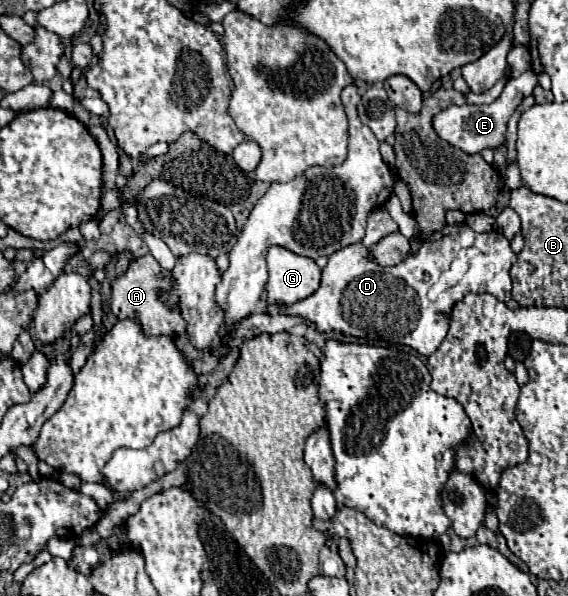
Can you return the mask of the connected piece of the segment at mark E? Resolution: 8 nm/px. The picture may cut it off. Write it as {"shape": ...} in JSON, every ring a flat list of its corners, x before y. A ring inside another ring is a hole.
{"shape":[[527,69,521,77,507,81,501,97,491,103,491,105,451,105,445,111,441,111,435,119,435,131,439,133,439,137,443,137,447,143,463,149,465,153,479,153,485,147,499,147,505,143,505,131,507,131,507,121,513,115,513,111,517,109,517,105,525,99,525,95,531,95,533,89,537,87,537,73,533,69]]}

